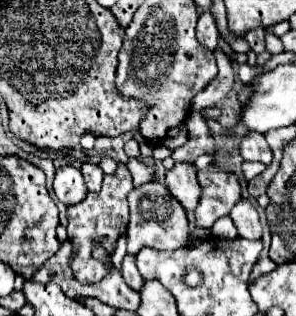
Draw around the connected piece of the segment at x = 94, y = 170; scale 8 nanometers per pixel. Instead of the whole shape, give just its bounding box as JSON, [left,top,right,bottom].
[81,163,103,191]

